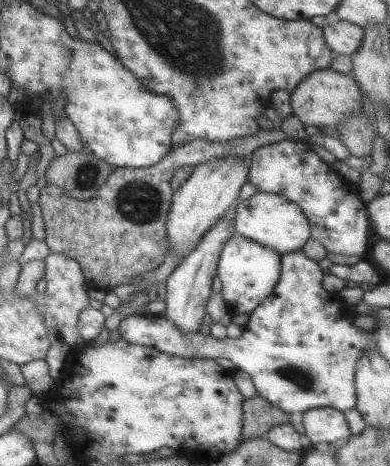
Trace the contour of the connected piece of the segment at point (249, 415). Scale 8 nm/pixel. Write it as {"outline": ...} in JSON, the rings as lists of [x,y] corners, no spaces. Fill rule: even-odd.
{"outline":[[[257,393],[251,398],[243,399],[242,403],[243,428],[240,440],[238,440],[238,446],[244,441],[256,439],[256,437],[264,437],[270,427],[289,424],[288,414],[271,405],[266,399],[262,399]]]}

